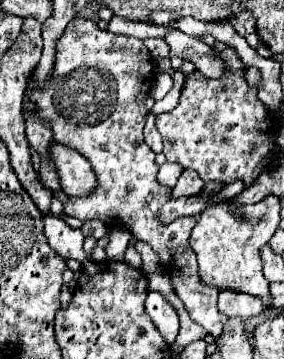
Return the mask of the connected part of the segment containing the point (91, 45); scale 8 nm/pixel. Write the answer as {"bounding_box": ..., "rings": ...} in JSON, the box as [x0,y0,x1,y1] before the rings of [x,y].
{"bounding_box":[30,17,228,337],"rings":[[[76,17],[72,23],[68,23],[68,29],[60,37],[56,49],[58,51],[56,51],[56,65],[54,65],[52,81],[44,89],[32,91],[30,97],[32,97],[32,101],[36,101],[36,107],[40,109],[40,117],[48,117],[48,121],[52,121],[54,137],[62,145],[72,147],[78,153],[82,153],[90,161],[92,169],[98,175],[98,189],[90,197],[70,199],[64,205],[66,215],[78,217],[80,221],[100,219],[104,223],[122,223],[128,227],[132,237],[136,237],[138,241],[146,241],[162,259],[160,263],[164,267],[164,273],[170,275],[172,285],[174,285],[178,297],[182,299],[186,311],[190,313],[192,321],[202,325],[210,335],[218,337],[222,333],[228,317],[224,317],[218,311],[216,299],[218,299],[220,291],[216,291],[216,287],[206,285],[202,281],[202,277],[198,273],[196,253],[192,253],[192,249],[190,249],[190,231],[196,223],[196,217],[178,217],[168,225],[162,225],[158,219],[158,209],[172,197],[172,189],[158,183],[158,179],[156,179],[158,163],[154,161],[156,153],[144,143],[144,135],[142,135],[142,129],[146,123],[144,101],[152,87],[152,73],[150,73],[150,77],[144,77],[140,73],[140,59],[134,59],[134,61],[130,59],[130,37],[120,37],[110,31],[104,31],[92,19]]]}

